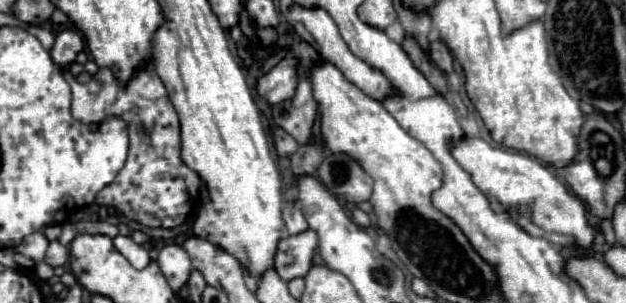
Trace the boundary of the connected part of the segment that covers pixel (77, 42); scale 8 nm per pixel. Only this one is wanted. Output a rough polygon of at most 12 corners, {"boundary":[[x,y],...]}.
{"boundary":[[72,29],[56,35],[50,55],[60,67],[74,63],[84,39]]}

